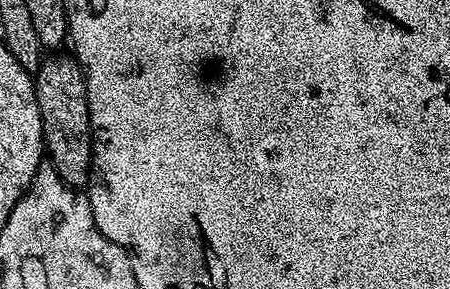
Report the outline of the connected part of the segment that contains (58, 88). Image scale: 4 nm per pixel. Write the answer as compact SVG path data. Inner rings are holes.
M56 53L51 57L45 58L36 72L34 72L34 82L36 84L36 100L38 101L38 109L40 110L40 116L42 117L42 133L44 134L44 149L47 158L50 160L53 167L55 167L57 173L62 177L62 181L68 187L74 187L77 189L84 189L89 186L90 172L92 170L92 126L90 125L90 113L88 112L88 90L86 89L86 81L84 80L84 69L80 66L79 62L71 54L60 55L64 53Z

